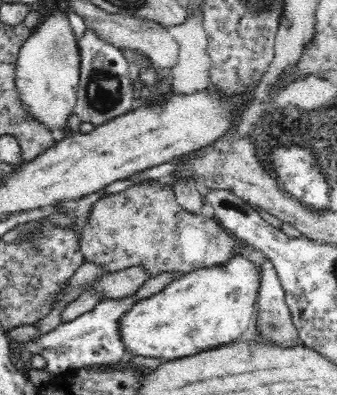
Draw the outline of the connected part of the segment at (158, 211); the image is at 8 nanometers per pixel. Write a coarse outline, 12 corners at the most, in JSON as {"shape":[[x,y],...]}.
{"shape":[[152,179],[96,201],[79,241],[107,272],[181,277],[235,241]]}

